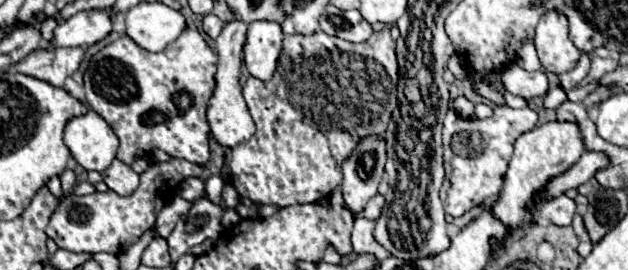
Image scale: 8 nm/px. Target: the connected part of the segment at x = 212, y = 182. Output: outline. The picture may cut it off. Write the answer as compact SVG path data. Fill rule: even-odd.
M212 176L206 180L206 194L208 194L208 200L212 200L214 204L220 204L222 206L222 198L220 198L220 192L223 190L225 182L220 176Z

